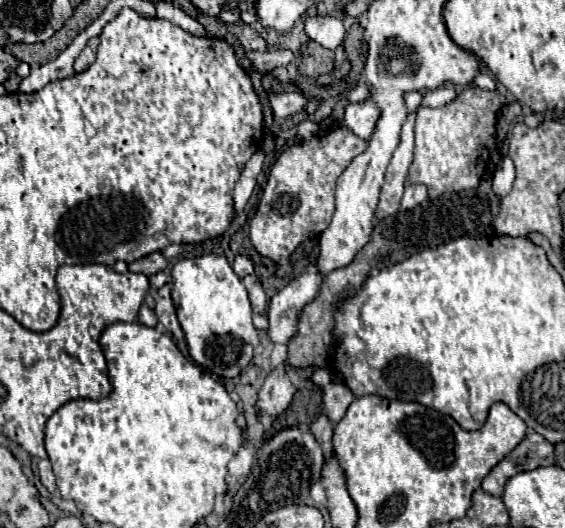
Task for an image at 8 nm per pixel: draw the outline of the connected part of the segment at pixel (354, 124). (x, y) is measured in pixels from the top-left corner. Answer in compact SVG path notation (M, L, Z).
M364 100L358 104L346 106L344 124L352 134L356 134L362 140L368 140L368 136L372 136L372 132L374 132L378 116L380 116L380 110L376 108L376 104Z

